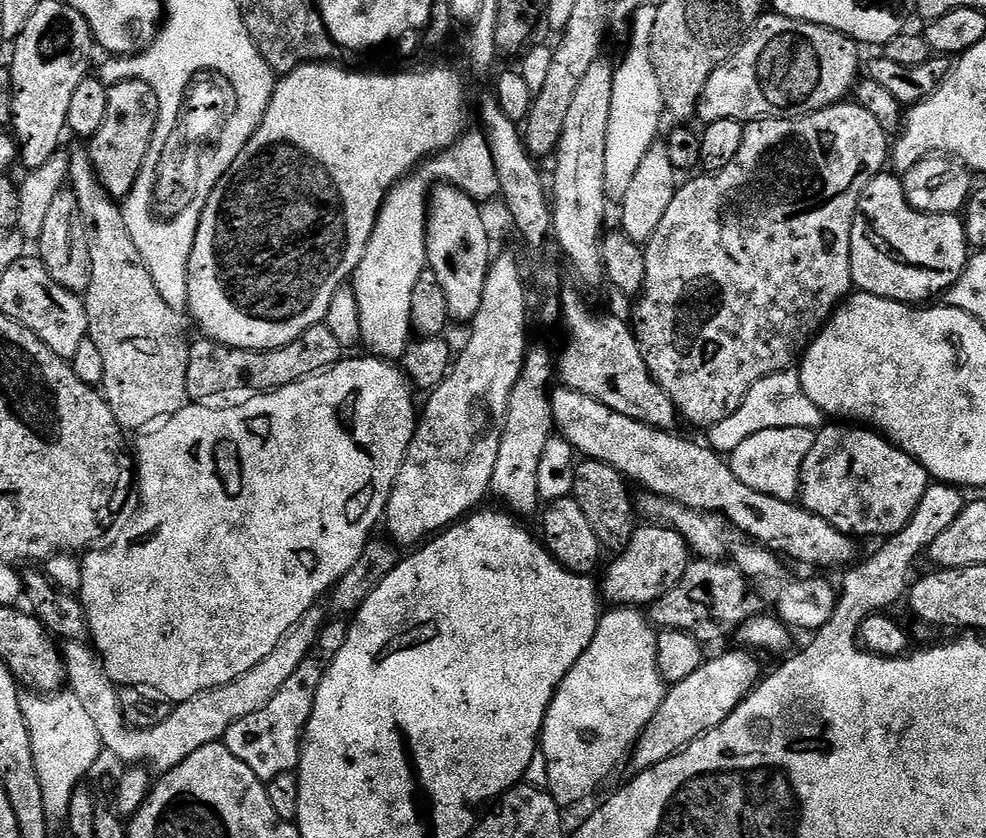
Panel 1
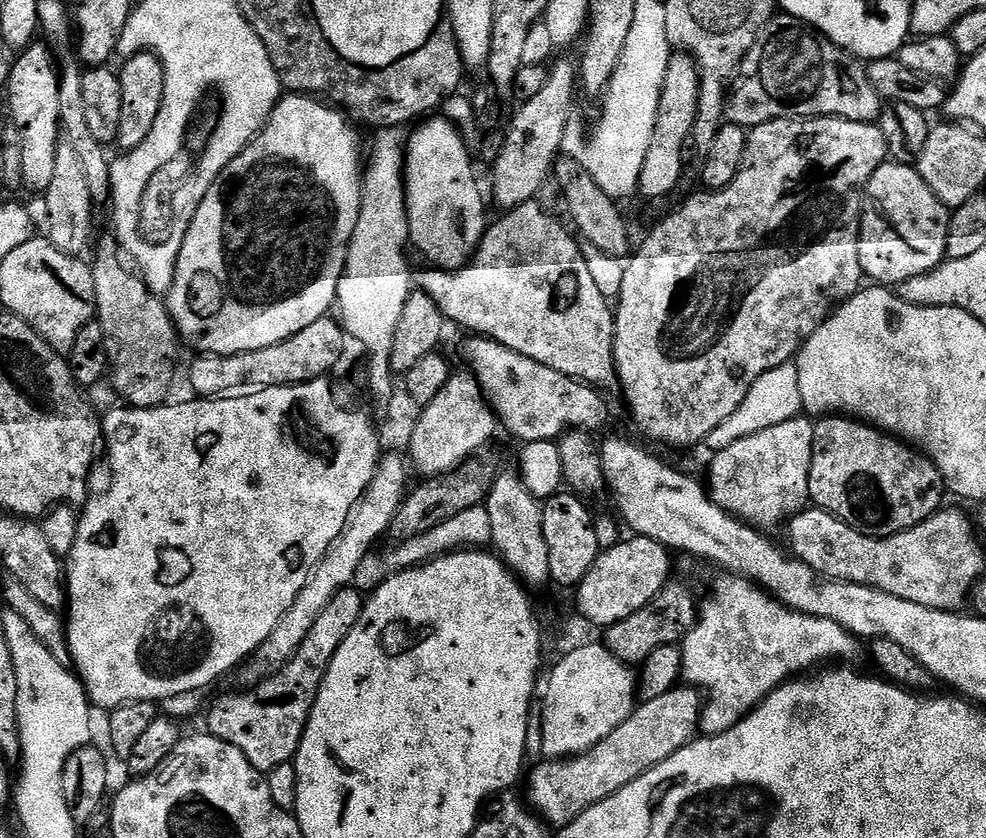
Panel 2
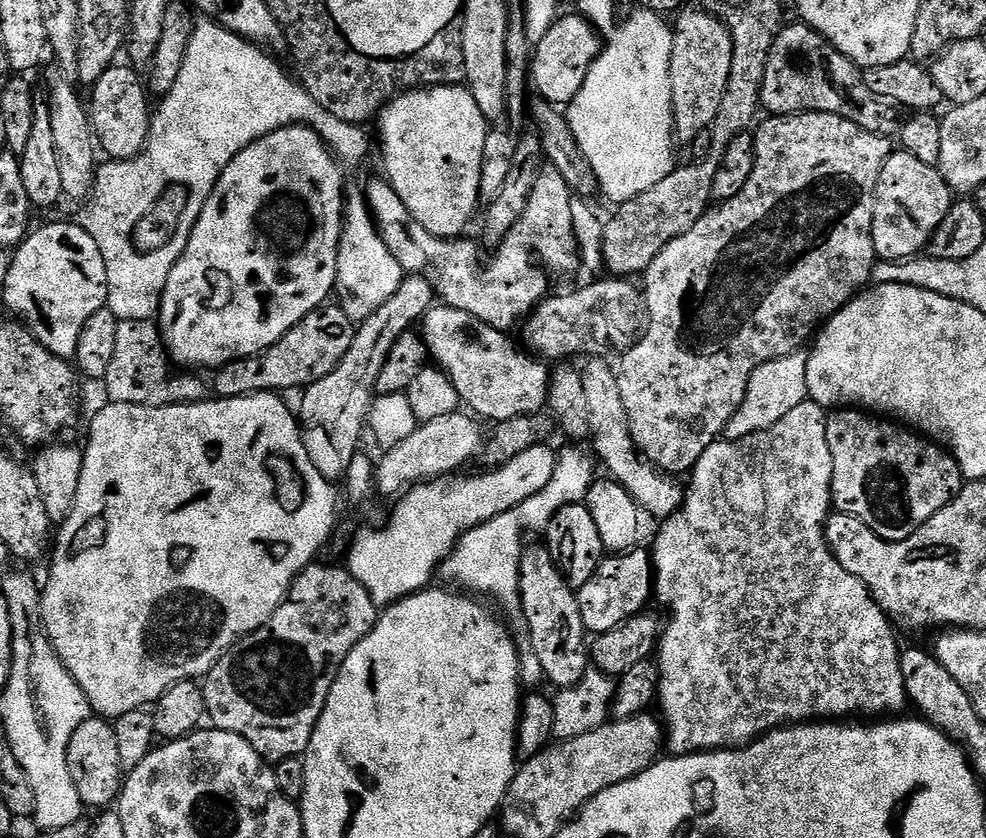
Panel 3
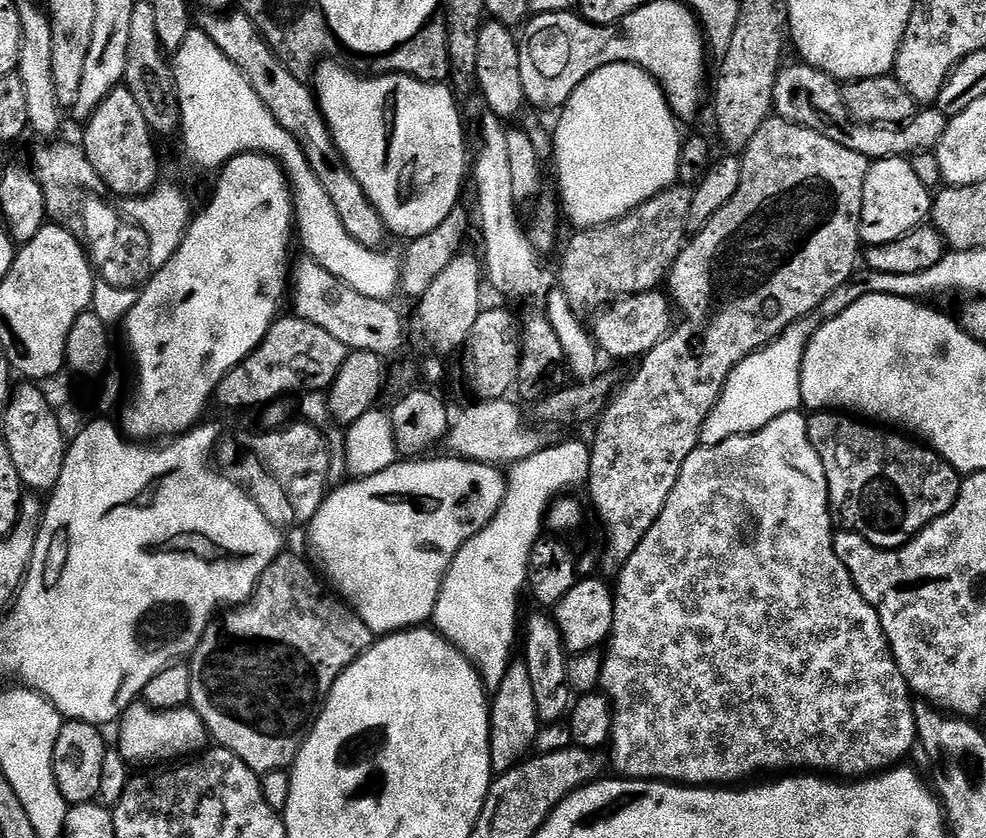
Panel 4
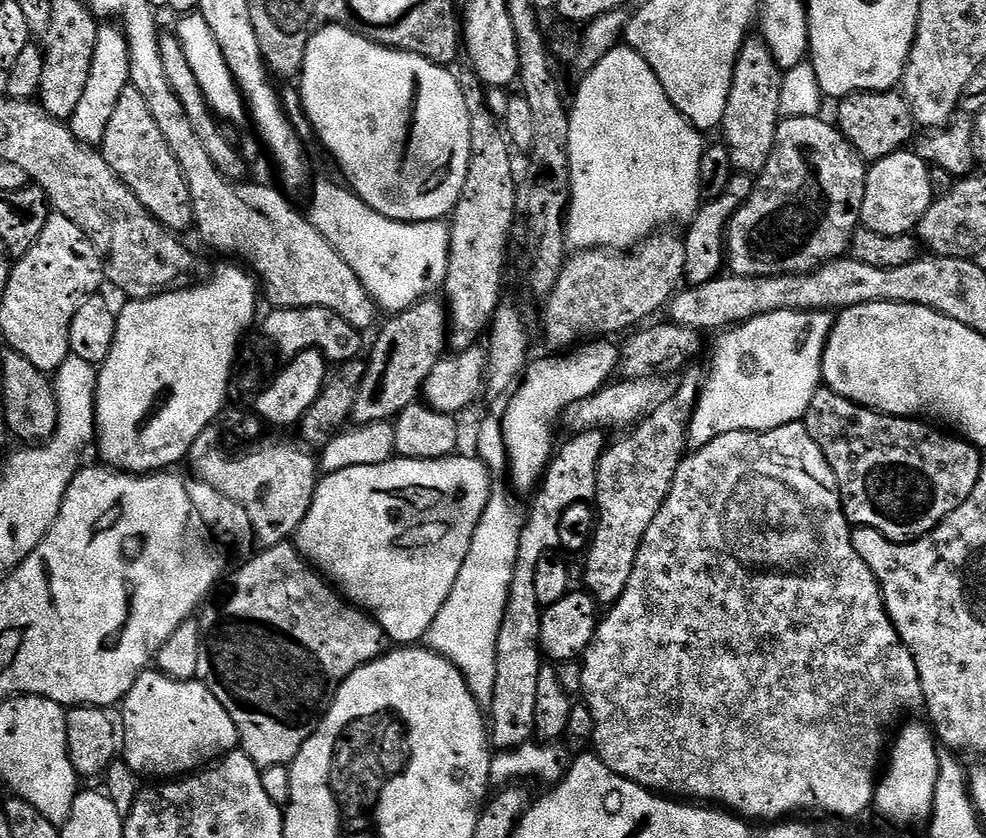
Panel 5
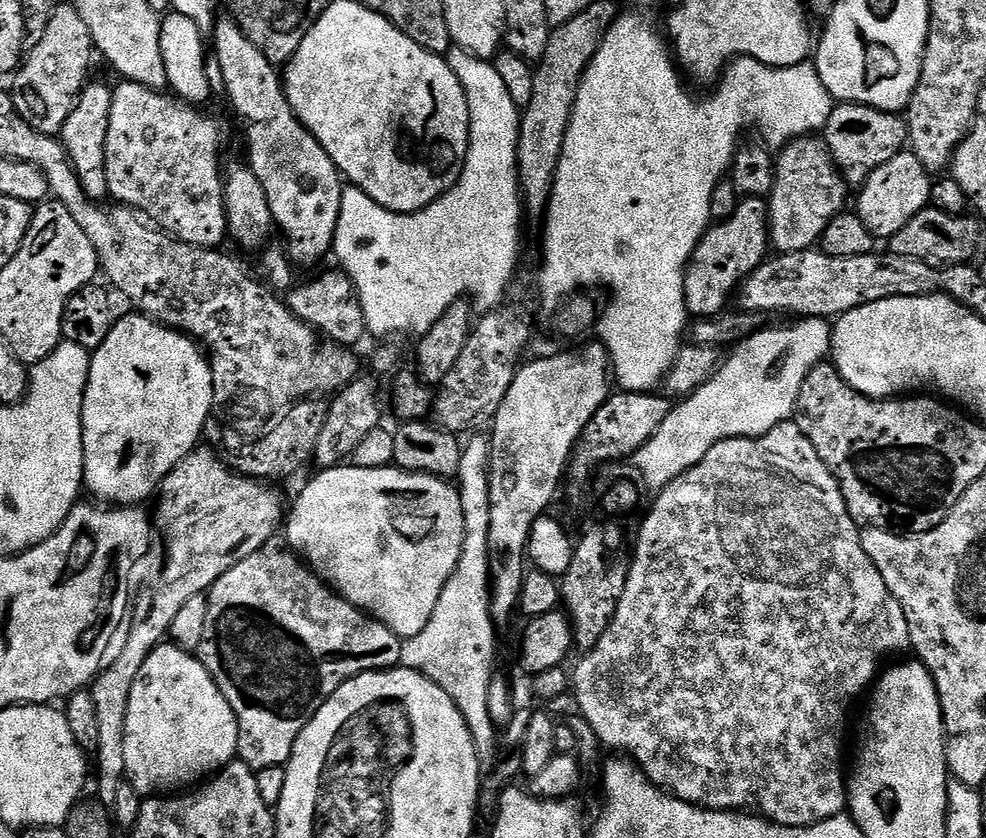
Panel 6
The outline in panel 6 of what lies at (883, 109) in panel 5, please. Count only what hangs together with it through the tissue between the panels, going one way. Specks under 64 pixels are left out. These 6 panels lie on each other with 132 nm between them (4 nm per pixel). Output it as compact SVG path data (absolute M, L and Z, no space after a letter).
M840 102L833 107L822 136L828 142L832 161L840 169L841 176L849 185L860 186L870 178L870 174L874 174L874 170L878 170L878 166L886 166L890 158L905 151L908 122L903 115L895 112L883 112L865 104Z

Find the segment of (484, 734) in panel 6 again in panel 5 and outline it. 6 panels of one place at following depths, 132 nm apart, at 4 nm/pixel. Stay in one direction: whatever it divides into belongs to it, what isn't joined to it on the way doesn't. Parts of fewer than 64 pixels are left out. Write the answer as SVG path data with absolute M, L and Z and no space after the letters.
M496 416L486 417L477 426L474 452L492 475L492 493L478 522L478 530L474 530L470 554L466 554L466 562L462 562L462 570L458 570L450 598L446 598L442 610L438 610L438 618L434 618L430 626L426 644L431 651L445 656L463 674L477 702L481 706L488 706L492 703L495 686L495 644L510 594L520 532L524 528L526 516L524 512L520 513L519 506L512 501L514 492L508 481L509 458L503 442L501 421Z

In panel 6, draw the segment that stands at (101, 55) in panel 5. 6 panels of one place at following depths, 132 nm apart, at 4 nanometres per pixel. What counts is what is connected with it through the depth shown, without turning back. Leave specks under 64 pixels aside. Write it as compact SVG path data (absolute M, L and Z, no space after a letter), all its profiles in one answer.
M86 83L58 135L60 143L68 152L68 160L72 163L72 169L78 174L78 182L82 190L91 200L97 202L109 199L106 182L106 134L110 130L110 106L113 91L111 83L109 85Z

